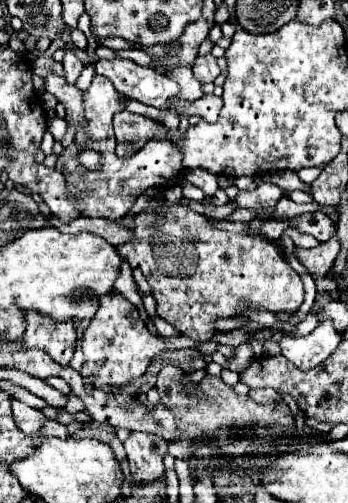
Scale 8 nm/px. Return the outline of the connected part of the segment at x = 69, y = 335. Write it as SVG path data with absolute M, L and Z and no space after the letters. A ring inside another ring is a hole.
M26 312L26 332L22 342L26 348L40 348L54 362L68 366L76 348L76 328L72 320L54 322L52 318Z

